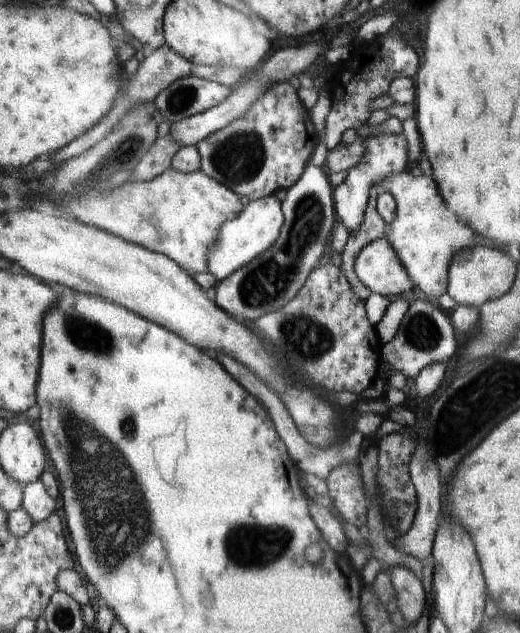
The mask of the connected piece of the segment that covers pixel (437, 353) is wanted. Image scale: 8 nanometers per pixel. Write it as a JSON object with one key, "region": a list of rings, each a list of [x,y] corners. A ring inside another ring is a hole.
{"region":[[[416,299],[410,302],[394,338],[383,345],[382,362],[388,362],[389,366],[394,366],[397,372],[402,372],[407,378],[415,378],[422,368],[433,363],[448,364],[456,354],[456,346],[458,344],[450,317],[434,308],[429,300]]]}

